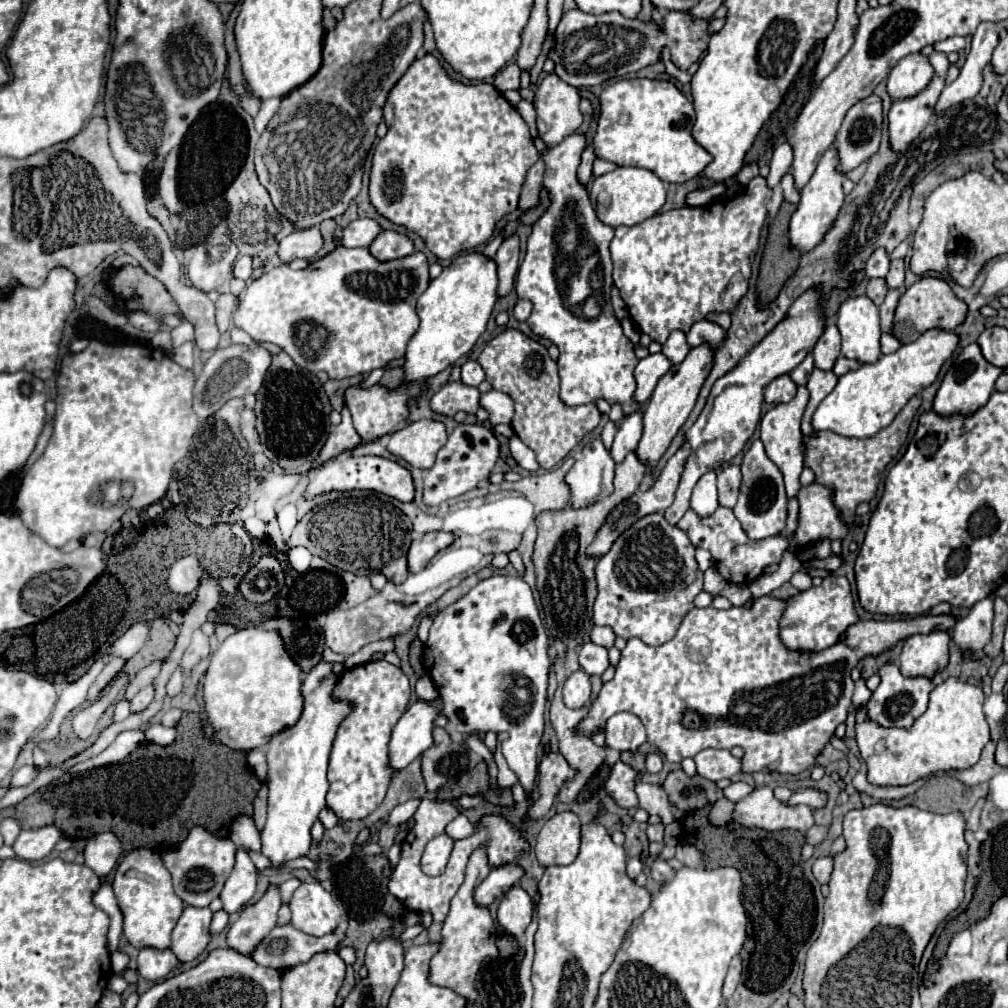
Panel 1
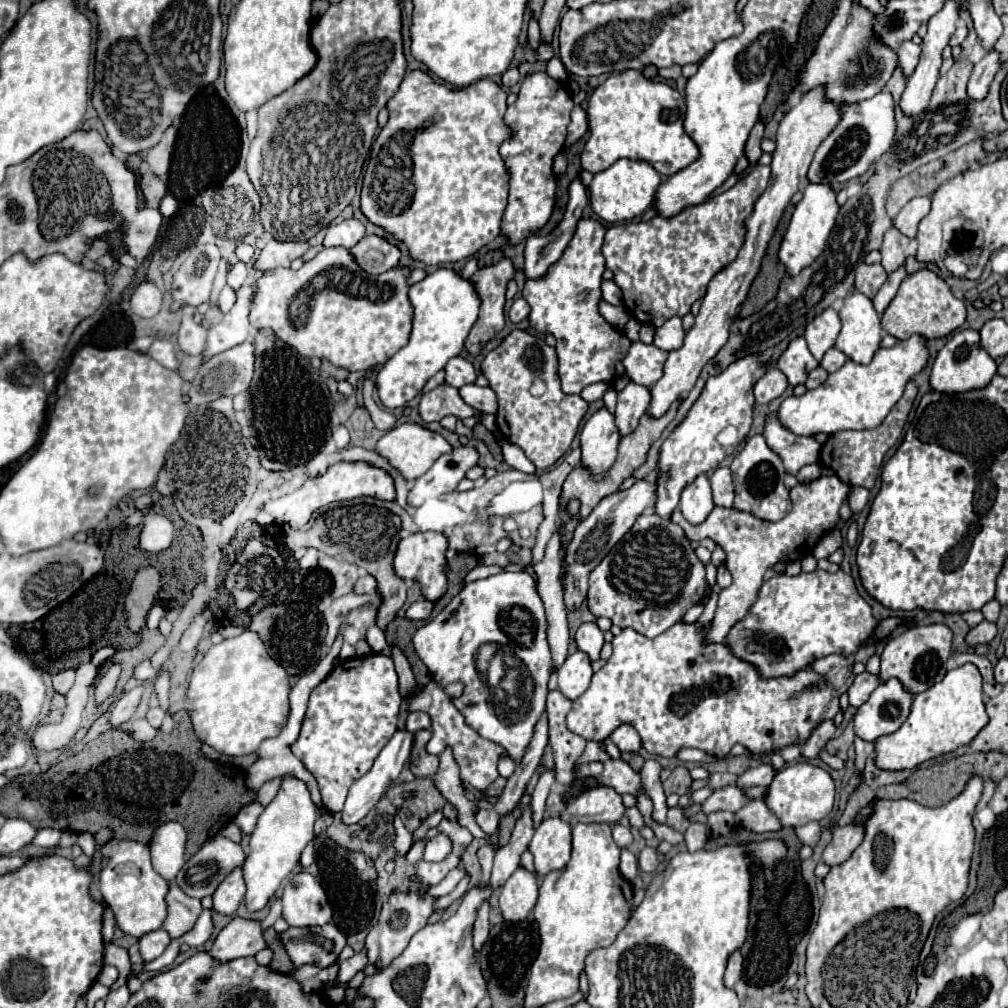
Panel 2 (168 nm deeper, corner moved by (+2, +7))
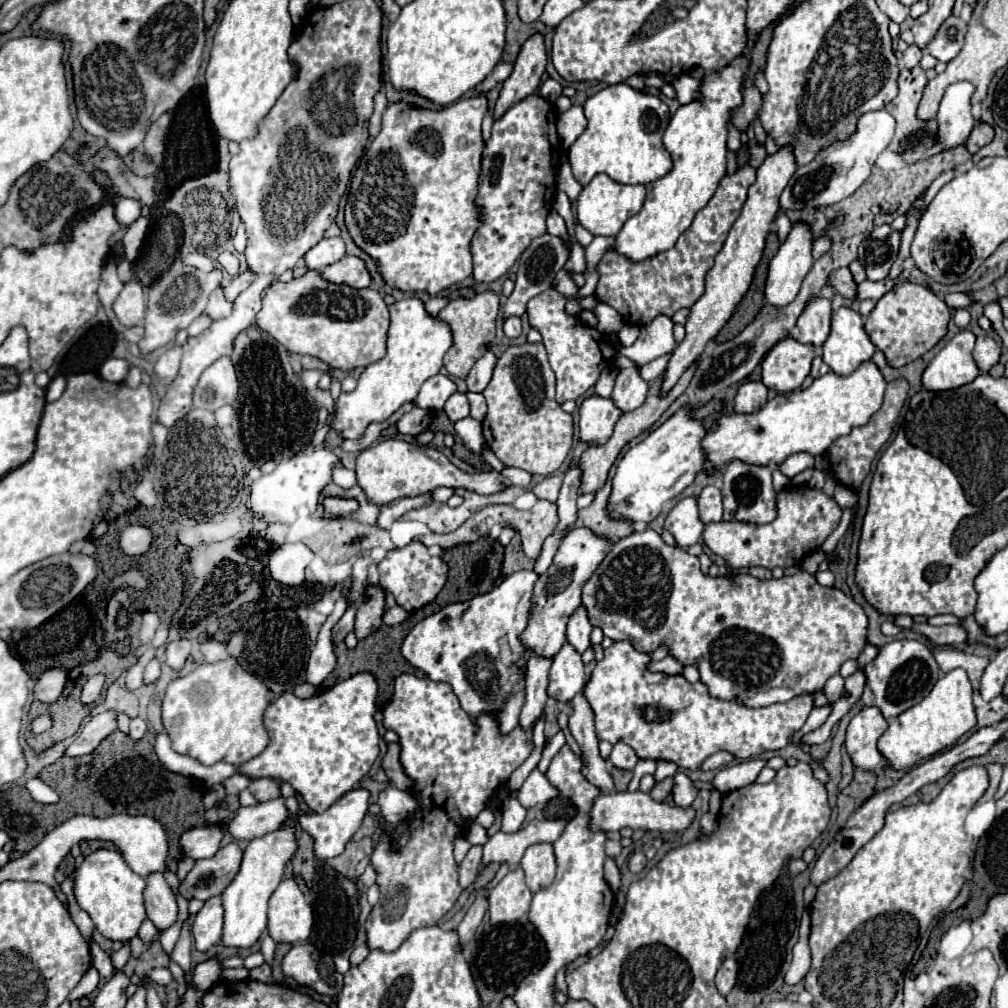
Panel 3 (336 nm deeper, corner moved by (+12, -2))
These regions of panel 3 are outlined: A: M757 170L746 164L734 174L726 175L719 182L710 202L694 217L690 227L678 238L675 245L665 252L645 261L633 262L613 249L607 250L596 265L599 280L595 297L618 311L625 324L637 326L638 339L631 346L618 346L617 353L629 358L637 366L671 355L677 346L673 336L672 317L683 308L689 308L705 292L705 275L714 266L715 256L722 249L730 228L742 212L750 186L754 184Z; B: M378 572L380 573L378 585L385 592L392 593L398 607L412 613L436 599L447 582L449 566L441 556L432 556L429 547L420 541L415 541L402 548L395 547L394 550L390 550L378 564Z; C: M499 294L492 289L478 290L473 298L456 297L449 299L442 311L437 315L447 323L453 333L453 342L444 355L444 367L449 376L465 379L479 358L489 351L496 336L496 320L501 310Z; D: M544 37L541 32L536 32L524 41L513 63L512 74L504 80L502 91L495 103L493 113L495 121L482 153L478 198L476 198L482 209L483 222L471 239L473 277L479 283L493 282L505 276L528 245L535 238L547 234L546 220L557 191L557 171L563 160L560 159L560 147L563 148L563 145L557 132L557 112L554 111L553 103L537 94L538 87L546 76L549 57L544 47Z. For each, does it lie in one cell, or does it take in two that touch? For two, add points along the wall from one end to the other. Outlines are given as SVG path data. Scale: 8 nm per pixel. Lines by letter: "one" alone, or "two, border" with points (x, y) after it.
A: two, border (671, 319), (667, 315), (659, 314), (638, 328)
B: one
C: one
D: two, border (536, 93), (526, 95), (495, 119)

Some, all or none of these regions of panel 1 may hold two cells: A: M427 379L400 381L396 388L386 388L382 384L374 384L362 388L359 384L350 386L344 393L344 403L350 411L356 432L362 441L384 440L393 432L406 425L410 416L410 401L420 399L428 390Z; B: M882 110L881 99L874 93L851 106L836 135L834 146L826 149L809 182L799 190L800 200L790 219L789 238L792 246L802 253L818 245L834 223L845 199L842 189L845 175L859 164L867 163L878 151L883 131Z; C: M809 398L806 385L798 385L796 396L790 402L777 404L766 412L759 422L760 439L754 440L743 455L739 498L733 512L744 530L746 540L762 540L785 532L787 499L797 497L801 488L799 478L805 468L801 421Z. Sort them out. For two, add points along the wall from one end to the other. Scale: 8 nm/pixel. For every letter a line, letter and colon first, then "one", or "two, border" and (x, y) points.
A: one
B: two, border (835, 146), (839, 157), (838, 168), (844, 175)
C: two, border (760, 439), (765, 455), (782, 476), (784, 493), (787, 498)

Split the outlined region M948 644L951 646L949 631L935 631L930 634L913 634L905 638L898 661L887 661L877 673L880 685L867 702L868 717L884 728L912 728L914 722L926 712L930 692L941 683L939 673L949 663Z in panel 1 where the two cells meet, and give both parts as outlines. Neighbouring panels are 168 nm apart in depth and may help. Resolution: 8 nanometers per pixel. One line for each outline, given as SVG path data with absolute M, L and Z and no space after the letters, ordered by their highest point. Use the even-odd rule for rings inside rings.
M935 631L930 634L913 634L905 638L902 653L898 657L903 676L929 676L935 683L941 683L939 673L949 663L949 631Z
M887 661L877 674L880 685L867 702L868 717L884 728L912 728L914 722L928 709L930 692L937 683L929 676L903 676L897 661Z

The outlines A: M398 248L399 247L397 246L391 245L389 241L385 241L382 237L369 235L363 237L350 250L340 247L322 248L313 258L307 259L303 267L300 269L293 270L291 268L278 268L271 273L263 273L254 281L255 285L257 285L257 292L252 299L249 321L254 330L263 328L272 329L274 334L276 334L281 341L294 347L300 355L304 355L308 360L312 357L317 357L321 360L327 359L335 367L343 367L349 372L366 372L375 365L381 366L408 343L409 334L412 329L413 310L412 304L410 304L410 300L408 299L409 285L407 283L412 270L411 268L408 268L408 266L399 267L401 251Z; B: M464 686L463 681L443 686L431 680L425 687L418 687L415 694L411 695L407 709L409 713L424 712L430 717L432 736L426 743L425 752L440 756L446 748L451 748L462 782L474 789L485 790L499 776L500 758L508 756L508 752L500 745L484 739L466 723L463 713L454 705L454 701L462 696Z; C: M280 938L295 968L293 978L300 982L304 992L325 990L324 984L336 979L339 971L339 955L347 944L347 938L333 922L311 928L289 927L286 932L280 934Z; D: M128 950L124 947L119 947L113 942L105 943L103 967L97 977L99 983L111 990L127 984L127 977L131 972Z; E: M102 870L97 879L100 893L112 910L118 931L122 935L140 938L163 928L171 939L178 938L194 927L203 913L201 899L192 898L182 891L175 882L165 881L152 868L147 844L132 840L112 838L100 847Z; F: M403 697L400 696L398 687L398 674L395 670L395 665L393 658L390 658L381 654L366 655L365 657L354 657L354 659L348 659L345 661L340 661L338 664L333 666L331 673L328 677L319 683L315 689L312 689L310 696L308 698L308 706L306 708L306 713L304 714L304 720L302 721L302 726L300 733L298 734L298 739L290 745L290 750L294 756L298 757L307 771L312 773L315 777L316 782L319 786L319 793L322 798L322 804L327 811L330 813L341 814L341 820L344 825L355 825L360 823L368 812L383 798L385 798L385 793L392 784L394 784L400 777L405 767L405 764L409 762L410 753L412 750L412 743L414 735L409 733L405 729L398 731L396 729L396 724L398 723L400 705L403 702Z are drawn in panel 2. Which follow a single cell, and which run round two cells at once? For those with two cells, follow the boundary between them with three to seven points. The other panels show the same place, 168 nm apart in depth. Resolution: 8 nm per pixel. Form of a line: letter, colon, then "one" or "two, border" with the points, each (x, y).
A: two, border (350, 250), (349, 253), (352, 258), (369, 274), (375, 275), (390, 268), (398, 267)
B: one
C: two, border (338, 963), (336, 962), (324, 968), (315, 963), (308, 963), (295, 968)
D: two, border (103, 964), (111, 964), (118, 972), (116, 980), (109, 988)
E: two, border (170, 883), (164, 897), (167, 913), (162, 923), (163, 927)
F: two, border (397, 730), (379, 751), (370, 768), (349, 787), (340, 812)

